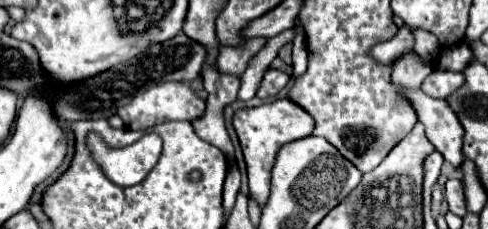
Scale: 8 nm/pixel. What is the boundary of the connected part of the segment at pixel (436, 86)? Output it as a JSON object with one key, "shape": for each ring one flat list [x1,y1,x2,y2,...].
{"shape":[[435,69,435,71,429,73,429,77,425,77,425,81,423,81,423,93,427,93,429,97,441,97,441,99,445,99,451,93,455,93,463,83,465,83,463,73]]}

